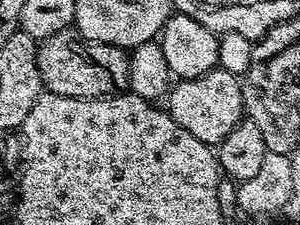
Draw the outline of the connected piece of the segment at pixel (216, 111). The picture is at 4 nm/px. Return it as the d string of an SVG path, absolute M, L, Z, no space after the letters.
M216 68L196 79L179 80L168 93L170 118L188 135L196 135L200 143L217 147L232 132L232 127L244 120L242 83L235 74Z

